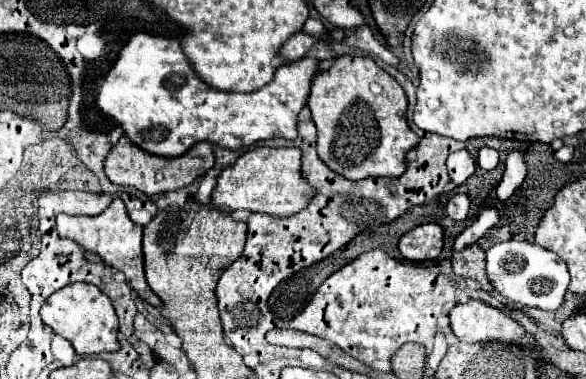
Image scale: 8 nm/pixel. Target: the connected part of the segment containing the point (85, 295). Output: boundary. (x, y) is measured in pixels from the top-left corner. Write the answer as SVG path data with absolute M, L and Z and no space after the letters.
M71 283L59 291L55 291L41 307L41 319L49 325L57 335L71 341L75 353L79 357L99 355L103 351L117 351L117 315L113 311L111 299L91 283Z

